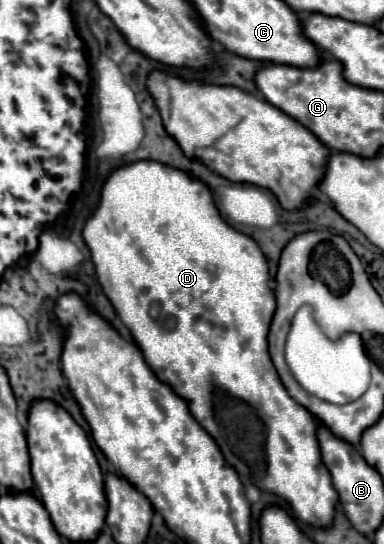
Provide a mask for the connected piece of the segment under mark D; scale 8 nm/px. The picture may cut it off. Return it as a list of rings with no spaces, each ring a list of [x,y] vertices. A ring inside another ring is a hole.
[[[140,160],[110,174],[98,210],[86,222],[82,236],[90,248],[104,294],[132,332],[146,362],[162,382],[186,400],[198,424],[218,442],[226,462],[256,488],[284,498],[300,522],[330,528],[338,492],[330,482],[330,472],[322,466],[316,436],[318,422],[288,396],[268,354],[266,338],[276,298],[272,290],[268,292],[268,262],[258,244],[220,218],[204,182],[154,160]],[[152,302],[160,304],[158,320],[150,316]],[[146,310],[148,330],[140,330],[144,328]],[[168,316],[176,320],[174,330],[166,328]]]

